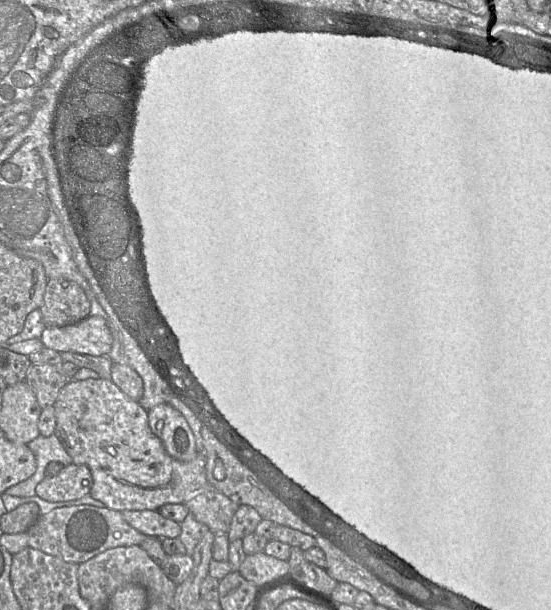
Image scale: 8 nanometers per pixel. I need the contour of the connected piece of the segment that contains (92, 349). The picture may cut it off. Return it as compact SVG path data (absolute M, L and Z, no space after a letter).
M92 315L72 325L46 327L40 340L44 347L57 352L92 356L107 356L112 346L112 336L105 320Z

